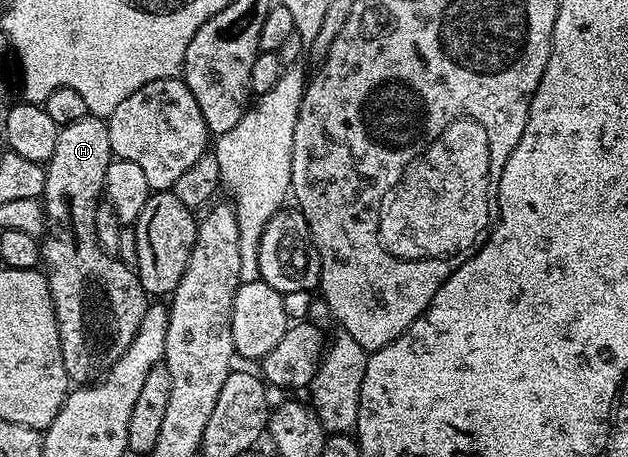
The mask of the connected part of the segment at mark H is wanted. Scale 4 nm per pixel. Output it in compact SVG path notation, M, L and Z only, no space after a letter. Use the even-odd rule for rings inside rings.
M89 113L81 117L81 121L59 128L57 149L53 149L53 157L45 165L47 176L41 202L47 213L47 230L41 243L41 263L59 322L67 378L75 385L86 385L101 378L116 363L121 353L129 349L133 337L137 337L141 317L145 317L149 306L149 296L143 290L138 274L118 257L101 249L97 241L95 214L104 194L103 182L112 158L107 119Z

